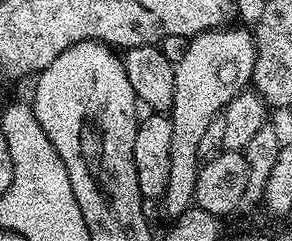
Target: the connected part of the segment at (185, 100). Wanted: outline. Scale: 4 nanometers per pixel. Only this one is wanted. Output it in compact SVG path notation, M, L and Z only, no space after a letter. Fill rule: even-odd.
M230 26L212 28L190 39L187 54L175 65L175 98L167 115L171 122L171 175L167 177L167 190L159 201L166 218L183 214L194 207L195 182L201 169L199 142L217 116L240 92L246 91L253 78L257 57L257 41L254 33L245 28Z

